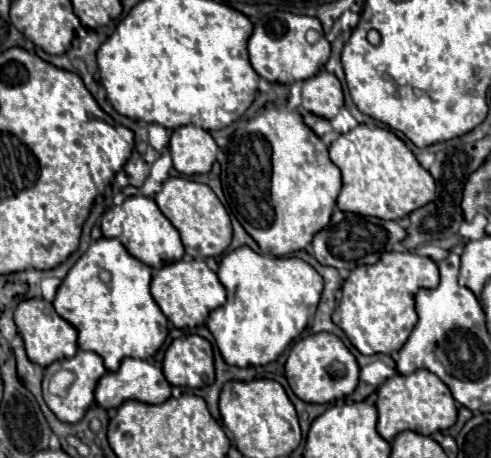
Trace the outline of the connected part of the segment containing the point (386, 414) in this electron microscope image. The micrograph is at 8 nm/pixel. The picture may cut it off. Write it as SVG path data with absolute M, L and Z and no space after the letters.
M416 370L408 376L396 372L380 386L376 408L378 408L378 434L388 442L392 442L394 436L402 430L412 430L418 434L434 434L436 430L446 430L454 426L458 412L456 400L452 398L448 386L442 384L440 378L428 370Z

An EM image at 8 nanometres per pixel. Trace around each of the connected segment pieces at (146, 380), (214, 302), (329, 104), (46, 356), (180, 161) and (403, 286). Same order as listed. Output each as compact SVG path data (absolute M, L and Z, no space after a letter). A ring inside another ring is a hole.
M124 358L116 372L106 372L104 378L100 378L100 382L94 390L94 396L96 396L96 402L102 408L118 408L124 400L138 400L138 402L146 402L146 404L162 404L164 400L170 398L170 390L172 390L172 386L164 378L162 368L158 368L158 366L154 366L152 362L146 362L146 360Z
M178 260L160 268L152 278L152 296L164 316L176 328L194 328L204 324L208 314L226 302L224 286L204 260Z
M320 70L316 76L304 80L302 106L308 112L332 120L342 108L342 104L344 104L342 84L334 74Z
M30 298L30 300L20 302L14 312L14 322L18 326L20 336L24 338L28 358L40 364L42 368L46 368L48 364L60 358L70 358L78 350L78 330L60 314L56 314L54 306L42 298Z
M180 126L172 132L168 150L172 154L174 168L180 174L204 174L210 172L212 164L216 161L216 146L210 132L198 126Z
M388 252L372 266L356 266L344 280L342 298L332 314L348 340L362 354L390 354L400 350L418 322L414 294L420 288L436 288L440 284L438 266L434 260L412 252Z

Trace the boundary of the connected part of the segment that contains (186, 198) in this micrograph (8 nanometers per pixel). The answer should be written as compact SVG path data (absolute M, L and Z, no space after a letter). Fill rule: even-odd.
M168 178L162 184L162 190L154 196L158 208L162 214L172 222L172 226L180 232L180 238L184 242L186 252L192 258L208 258L208 256L220 256L230 240L232 240L232 226L230 216L218 196L200 182L192 182L188 178Z

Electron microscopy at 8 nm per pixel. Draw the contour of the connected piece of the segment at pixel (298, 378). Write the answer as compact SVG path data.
M330 332L310 334L298 340L290 348L290 356L286 360L288 384L294 390L294 394L304 402L326 404L326 402L334 402L336 398L352 394L358 386L358 374L360 374L360 368L356 358L344 346L344 342Z

